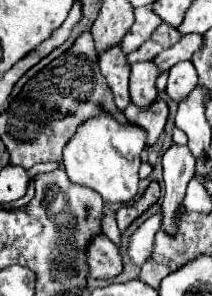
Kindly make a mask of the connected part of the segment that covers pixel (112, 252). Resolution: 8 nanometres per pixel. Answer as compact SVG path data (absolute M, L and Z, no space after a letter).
M99 234L89 244L89 276L95 280L111 280L121 274L123 270L123 258L119 254L119 248L105 236Z

